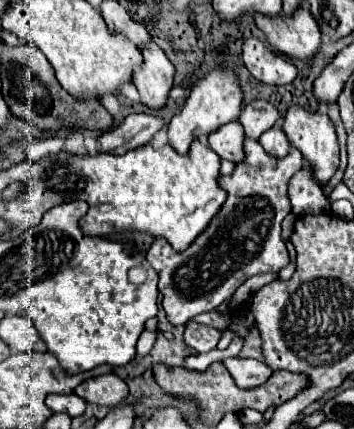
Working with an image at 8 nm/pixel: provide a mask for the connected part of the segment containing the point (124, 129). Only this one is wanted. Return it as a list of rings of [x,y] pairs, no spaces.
[[[146,113],[128,115],[118,127],[98,137],[98,151],[114,155],[126,153],[130,149],[146,145],[162,129],[166,129],[166,123],[158,115],[146,115]]]

